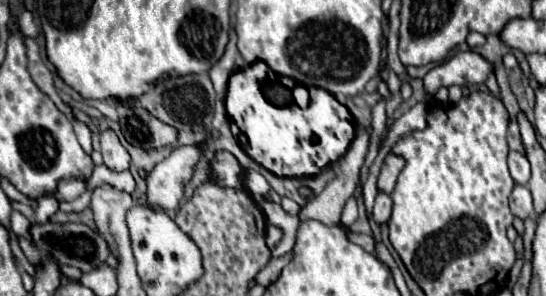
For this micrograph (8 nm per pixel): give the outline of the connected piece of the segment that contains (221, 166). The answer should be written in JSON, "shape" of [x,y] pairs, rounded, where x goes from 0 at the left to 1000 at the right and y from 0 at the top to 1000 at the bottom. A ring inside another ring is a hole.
{"shape":[[[399,514],[396,520],[396,547],[388,561],[388,595],[392,608],[399,608],[399,622],[407,628],[425,628],[425,635],[436,635],[443,628],[443,608],[447,608],[447,574],[440,568],[436,541],[425,534],[425,520],[418,514]]]}

